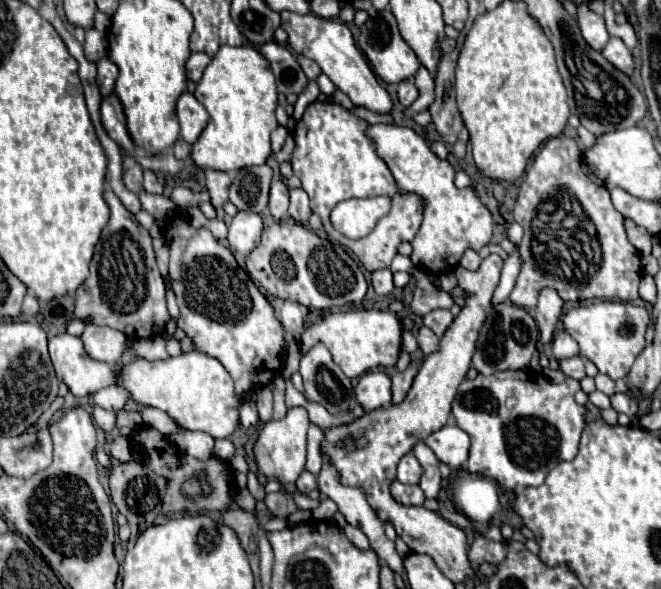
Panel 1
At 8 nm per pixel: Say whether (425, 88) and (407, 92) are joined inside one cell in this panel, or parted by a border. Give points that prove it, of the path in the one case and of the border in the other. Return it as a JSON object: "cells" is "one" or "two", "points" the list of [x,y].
{"cells":"two","points":[[405,109],[411,107],[411,104],[414,104],[415,100],[418,98],[418,90],[415,86],[414,81],[412,80]]}

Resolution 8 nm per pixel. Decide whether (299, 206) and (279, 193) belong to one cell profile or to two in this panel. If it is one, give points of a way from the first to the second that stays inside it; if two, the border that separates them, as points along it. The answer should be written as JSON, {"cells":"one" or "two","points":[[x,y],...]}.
{"cells":"two","points":[[289,188],[289,218]]}

